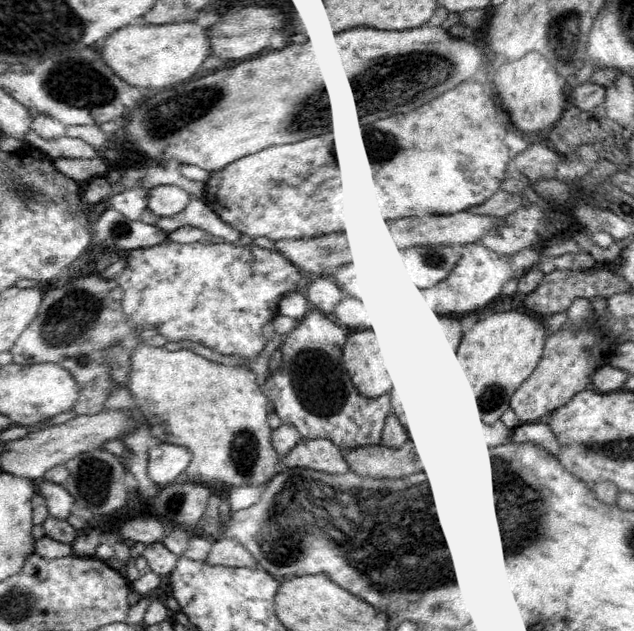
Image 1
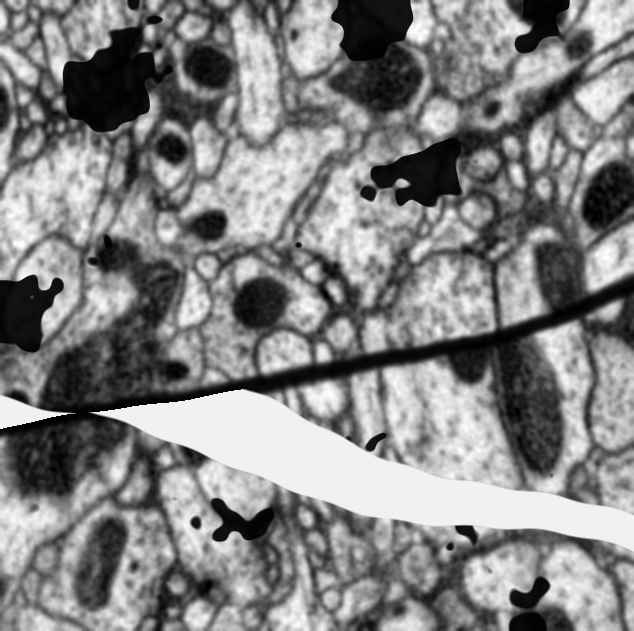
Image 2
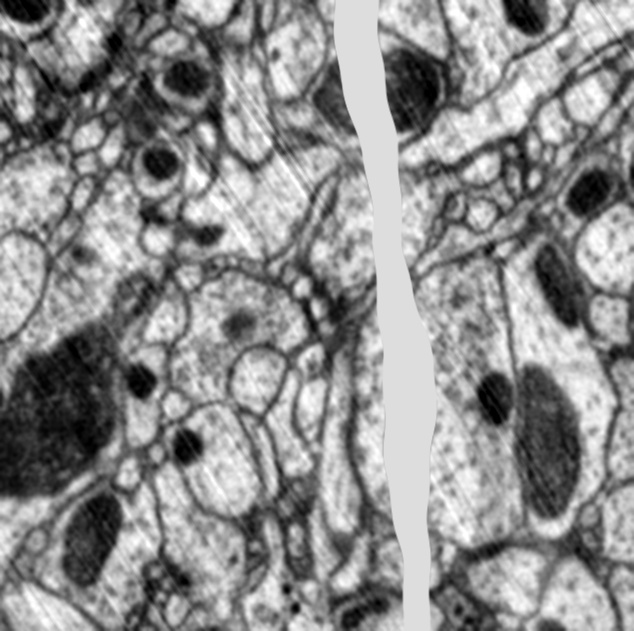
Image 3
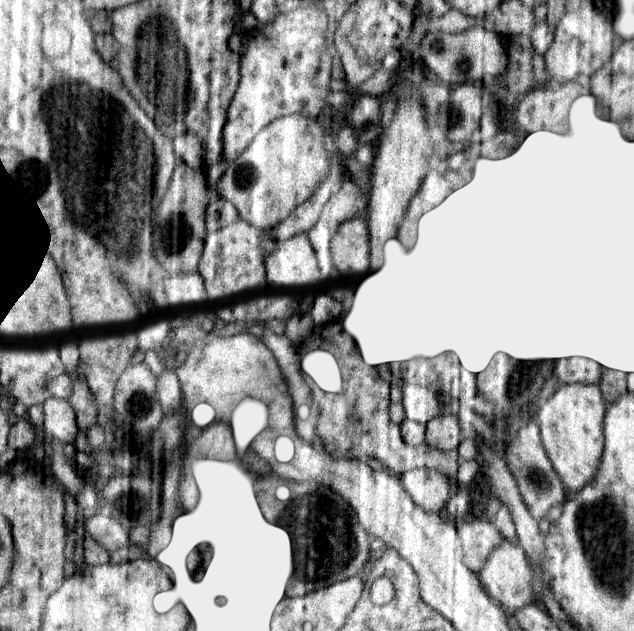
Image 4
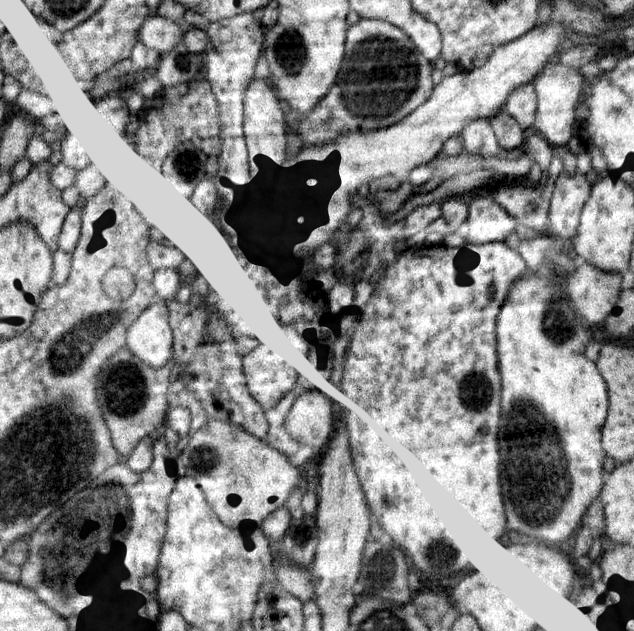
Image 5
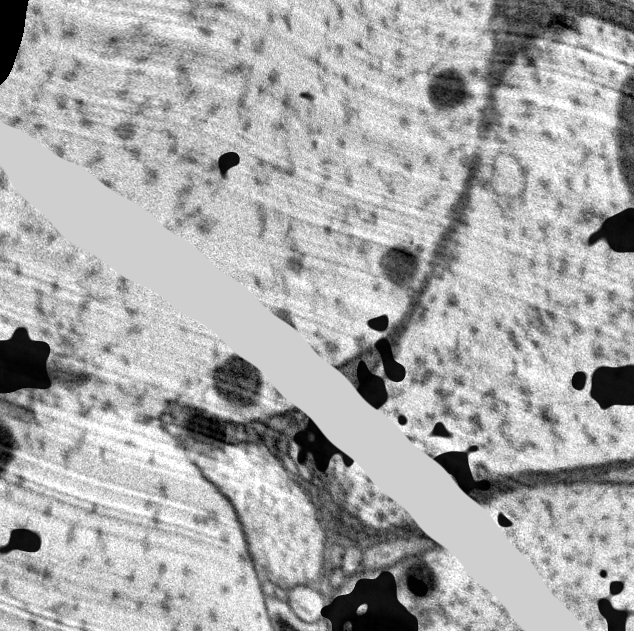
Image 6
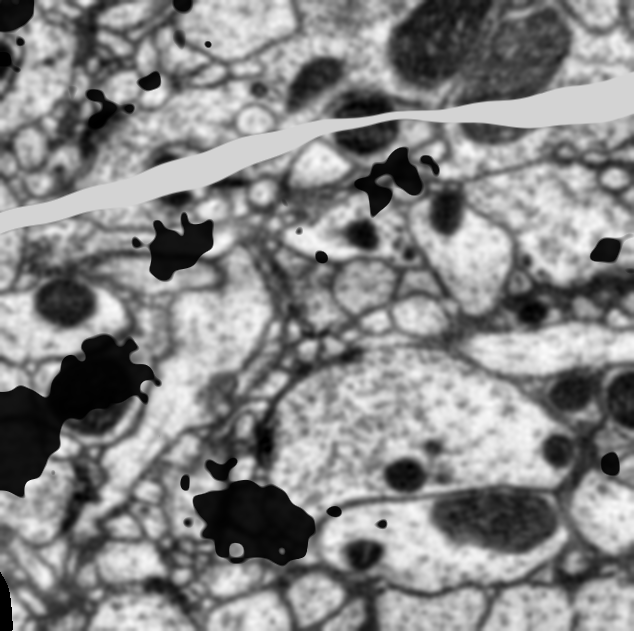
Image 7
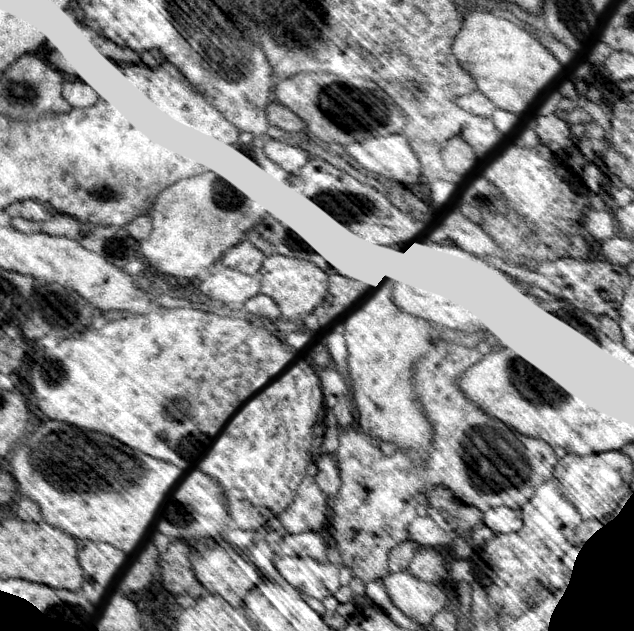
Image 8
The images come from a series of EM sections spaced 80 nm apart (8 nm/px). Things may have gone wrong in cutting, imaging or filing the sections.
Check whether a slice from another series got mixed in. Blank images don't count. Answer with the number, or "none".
6

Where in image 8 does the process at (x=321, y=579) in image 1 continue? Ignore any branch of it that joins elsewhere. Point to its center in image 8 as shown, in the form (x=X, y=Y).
(x=512, y=70)

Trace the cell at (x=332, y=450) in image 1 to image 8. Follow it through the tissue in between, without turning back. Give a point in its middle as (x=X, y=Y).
(x=389, y=158)

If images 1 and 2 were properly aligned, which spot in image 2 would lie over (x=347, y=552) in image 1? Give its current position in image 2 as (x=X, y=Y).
(x=104, y=326)

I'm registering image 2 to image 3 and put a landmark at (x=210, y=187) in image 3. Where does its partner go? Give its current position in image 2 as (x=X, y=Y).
(x=215, y=178)

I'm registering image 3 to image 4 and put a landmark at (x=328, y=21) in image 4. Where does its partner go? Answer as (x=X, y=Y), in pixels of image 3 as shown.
(x=234, y=615)

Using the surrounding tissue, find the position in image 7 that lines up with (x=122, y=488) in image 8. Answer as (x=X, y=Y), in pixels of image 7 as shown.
(x=463, y=529)

